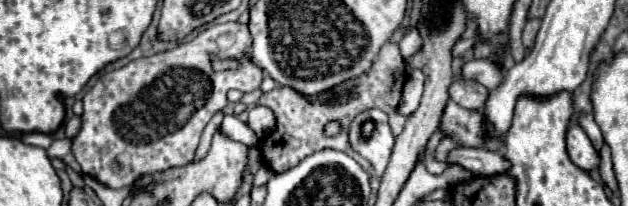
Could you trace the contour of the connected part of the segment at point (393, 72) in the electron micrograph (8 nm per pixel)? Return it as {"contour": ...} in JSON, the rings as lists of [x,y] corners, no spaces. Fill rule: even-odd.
{"contour":[[[386,42],[380,48],[372,68],[364,76],[356,76],[356,80],[348,80],[348,84],[340,84],[340,88],[332,88],[332,92],[324,92],[324,96],[320,96],[320,100],[304,100],[304,96],[300,96],[294,88],[276,84],[276,88],[272,92],[264,92],[260,96],[260,104],[270,108],[276,116],[276,128],[268,136],[264,136],[260,140],[260,146],[258,146],[266,166],[274,172],[286,172],[292,166],[296,166],[300,160],[304,160],[306,156],[310,156],[318,150],[324,150],[324,148],[332,148],[332,150],[338,150],[338,152],[352,156],[366,172],[370,172],[368,160],[364,160],[360,154],[356,154],[350,148],[346,130],[348,130],[348,126],[350,126],[350,122],[354,120],[356,114],[370,110],[370,108],[380,108],[384,112],[388,112],[392,134],[398,136],[404,128],[404,116],[400,116],[398,108],[400,108],[402,86],[404,86],[406,78],[408,78],[406,66],[404,66],[398,44]],[[328,122],[340,124],[338,136],[326,136],[324,134],[324,126]]]}

